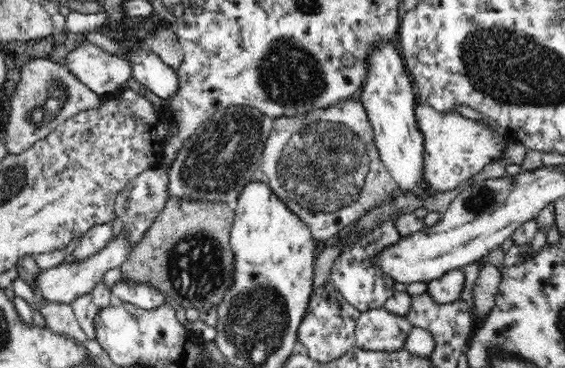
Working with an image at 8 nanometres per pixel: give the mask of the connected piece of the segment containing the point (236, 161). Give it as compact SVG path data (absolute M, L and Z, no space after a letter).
M236 106L218 110L206 121L180 146L174 162L167 166L168 202L192 200L232 204L242 188L255 180L273 119L258 109Z

